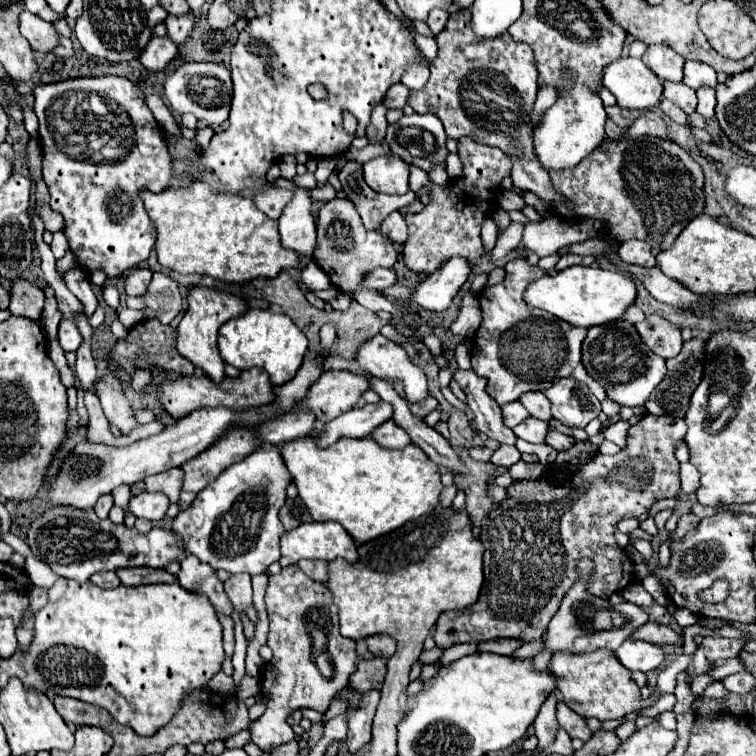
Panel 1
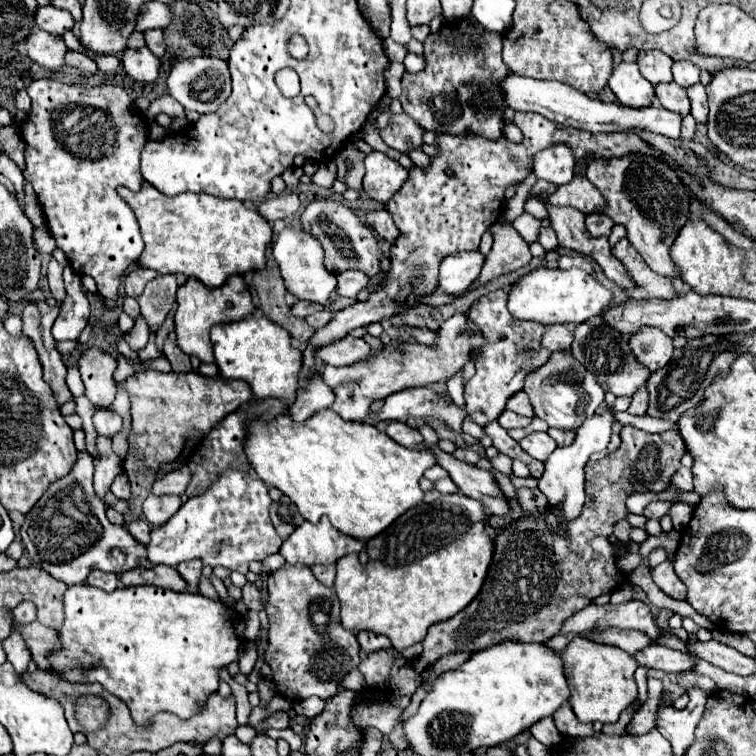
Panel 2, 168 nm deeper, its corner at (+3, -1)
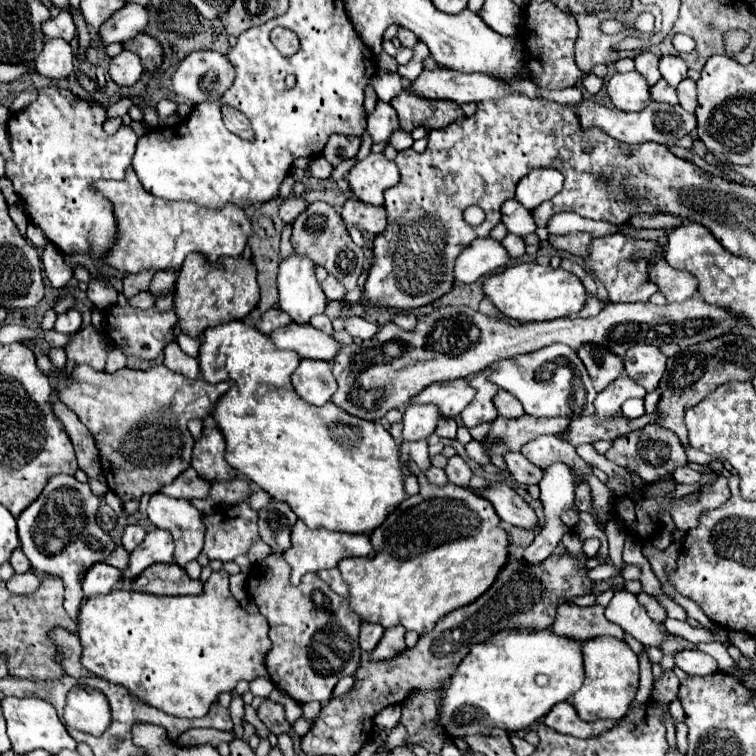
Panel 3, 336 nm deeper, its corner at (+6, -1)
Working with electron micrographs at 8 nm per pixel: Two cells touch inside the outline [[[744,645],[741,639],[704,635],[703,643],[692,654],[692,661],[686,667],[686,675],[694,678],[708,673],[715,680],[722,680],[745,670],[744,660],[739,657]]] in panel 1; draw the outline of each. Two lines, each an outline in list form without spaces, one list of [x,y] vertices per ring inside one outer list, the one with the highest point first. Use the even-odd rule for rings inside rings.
[[[704,635],[703,643],[692,654],[692,661],[686,667],[686,675],[688,678],[694,678],[697,675],[707,674],[714,662],[739,656],[744,645],[741,639]]]
[[[732,656],[732,658],[719,660],[714,662],[712,668],[709,669],[709,676],[715,680],[722,680],[724,677],[733,675],[733,673],[739,673],[739,671],[745,670],[744,660],[739,656]]]

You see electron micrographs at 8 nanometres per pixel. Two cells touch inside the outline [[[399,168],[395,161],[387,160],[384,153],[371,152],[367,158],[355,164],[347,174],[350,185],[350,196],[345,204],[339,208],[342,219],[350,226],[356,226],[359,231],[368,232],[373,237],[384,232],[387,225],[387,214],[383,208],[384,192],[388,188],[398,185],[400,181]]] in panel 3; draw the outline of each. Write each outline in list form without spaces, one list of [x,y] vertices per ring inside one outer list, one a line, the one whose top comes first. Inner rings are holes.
[[[374,152],[355,164],[347,174],[350,194],[372,205],[383,205],[384,192],[398,185],[400,178],[395,161],[387,160],[384,153]]]
[[[349,196],[346,203],[339,208],[342,219],[359,231],[368,232],[373,237],[384,232],[387,225],[387,214],[383,205],[372,205]]]

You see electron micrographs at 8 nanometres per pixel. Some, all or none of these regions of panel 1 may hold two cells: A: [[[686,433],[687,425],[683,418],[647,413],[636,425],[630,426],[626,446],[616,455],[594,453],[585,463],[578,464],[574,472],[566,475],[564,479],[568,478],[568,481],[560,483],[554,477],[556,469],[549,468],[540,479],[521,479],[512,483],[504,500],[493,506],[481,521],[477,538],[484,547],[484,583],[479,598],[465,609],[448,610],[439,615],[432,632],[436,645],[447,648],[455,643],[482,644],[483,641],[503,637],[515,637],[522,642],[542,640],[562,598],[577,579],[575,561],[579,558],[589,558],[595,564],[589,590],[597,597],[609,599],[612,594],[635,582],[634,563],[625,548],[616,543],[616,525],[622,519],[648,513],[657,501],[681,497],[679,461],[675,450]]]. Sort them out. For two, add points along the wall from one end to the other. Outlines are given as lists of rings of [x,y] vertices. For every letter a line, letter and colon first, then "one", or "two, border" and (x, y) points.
A: one

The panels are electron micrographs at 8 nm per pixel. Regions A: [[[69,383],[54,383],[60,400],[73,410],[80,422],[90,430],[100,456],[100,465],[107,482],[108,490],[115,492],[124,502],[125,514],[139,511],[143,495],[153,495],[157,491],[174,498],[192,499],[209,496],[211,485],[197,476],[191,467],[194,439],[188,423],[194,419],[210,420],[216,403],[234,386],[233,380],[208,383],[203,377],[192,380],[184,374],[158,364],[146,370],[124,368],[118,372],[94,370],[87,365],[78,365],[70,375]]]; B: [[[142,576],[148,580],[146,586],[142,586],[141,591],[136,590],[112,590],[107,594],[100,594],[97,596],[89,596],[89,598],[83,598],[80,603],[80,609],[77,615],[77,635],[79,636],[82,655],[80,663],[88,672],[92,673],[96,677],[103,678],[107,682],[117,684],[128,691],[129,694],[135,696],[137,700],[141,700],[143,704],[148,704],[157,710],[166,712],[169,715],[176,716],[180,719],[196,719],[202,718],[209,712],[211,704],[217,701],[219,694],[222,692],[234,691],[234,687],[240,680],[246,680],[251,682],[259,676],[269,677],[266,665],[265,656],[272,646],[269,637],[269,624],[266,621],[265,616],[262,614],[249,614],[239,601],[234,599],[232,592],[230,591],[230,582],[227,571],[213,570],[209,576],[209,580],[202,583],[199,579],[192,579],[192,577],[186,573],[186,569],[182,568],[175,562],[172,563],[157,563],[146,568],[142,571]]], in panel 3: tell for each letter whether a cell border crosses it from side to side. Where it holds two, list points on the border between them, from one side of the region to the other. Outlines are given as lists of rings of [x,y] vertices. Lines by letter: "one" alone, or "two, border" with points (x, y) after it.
A: two, border (190, 467), (188, 466), (173, 480), (162, 485), (159, 490)
B: two, border (203, 583), (201, 592), (197, 595), (158, 595), (141, 591)

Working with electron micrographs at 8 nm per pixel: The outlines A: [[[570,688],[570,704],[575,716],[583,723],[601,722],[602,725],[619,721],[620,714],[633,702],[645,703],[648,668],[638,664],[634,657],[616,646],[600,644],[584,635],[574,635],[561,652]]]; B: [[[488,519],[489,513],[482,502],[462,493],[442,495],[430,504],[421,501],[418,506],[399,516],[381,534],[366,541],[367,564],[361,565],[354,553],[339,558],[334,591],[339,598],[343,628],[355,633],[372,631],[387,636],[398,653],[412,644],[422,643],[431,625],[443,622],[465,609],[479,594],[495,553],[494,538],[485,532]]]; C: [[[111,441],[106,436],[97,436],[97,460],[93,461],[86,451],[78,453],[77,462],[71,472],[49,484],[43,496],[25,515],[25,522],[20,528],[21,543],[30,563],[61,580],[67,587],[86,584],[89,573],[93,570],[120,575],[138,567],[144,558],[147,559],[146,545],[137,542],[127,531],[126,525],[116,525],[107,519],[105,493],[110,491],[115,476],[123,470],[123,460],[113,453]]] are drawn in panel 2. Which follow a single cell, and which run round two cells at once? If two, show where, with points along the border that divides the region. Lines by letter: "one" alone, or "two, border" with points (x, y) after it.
A: two, border (639, 665), (632, 674), (637, 686), (636, 701)
B: one
C: two, border (94, 461), (93, 488), (103, 499)

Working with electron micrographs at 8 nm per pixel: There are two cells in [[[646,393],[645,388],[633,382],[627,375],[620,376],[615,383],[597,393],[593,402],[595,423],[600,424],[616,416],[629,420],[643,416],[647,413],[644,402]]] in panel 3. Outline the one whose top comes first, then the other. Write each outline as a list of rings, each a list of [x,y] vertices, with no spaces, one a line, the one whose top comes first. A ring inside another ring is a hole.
[[[627,375],[620,376],[615,383],[609,384],[608,388],[597,393],[593,402],[595,423],[600,424],[609,418],[621,416],[621,407],[628,398],[642,399],[646,393],[645,388],[633,382]]]
[[[628,398],[621,409],[621,416],[626,417],[629,420],[635,420],[635,418],[639,418],[640,416],[643,416],[644,413],[647,413],[644,398]]]

